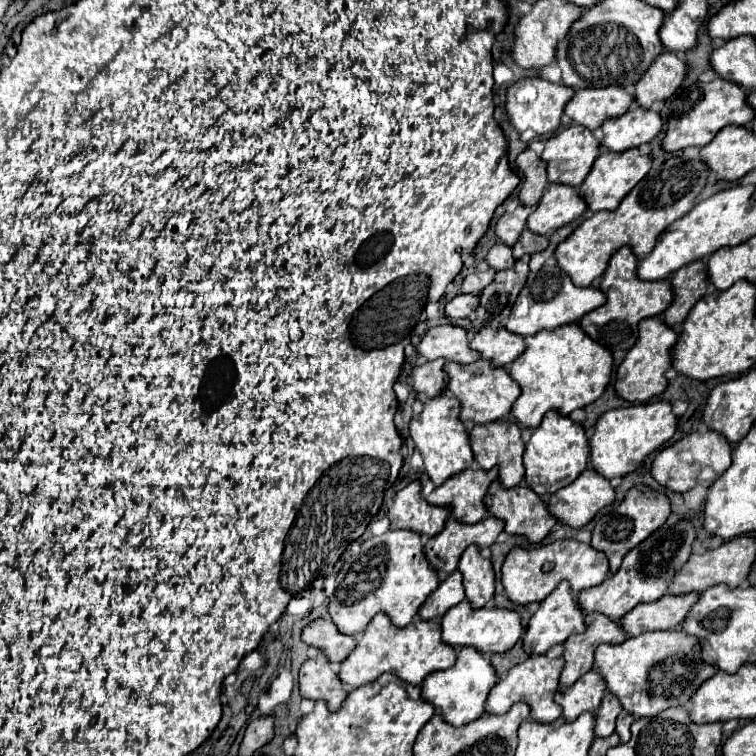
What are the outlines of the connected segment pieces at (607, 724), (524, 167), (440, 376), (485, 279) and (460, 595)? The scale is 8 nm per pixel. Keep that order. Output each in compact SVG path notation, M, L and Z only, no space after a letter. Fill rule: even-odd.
M606 694L596 714L596 736L610 736L614 732L620 710L622 704L618 702L618 698L614 698L614 694Z
M526 148L518 158L516 158L518 168L524 172L524 184L520 188L520 202L526 206L534 206L540 202L546 186L548 186L548 176L546 176L546 162L542 162L542 158Z
M444 358L426 362L418 368L414 368L412 378L414 378L414 390L416 392L426 392L430 398L440 396L446 390L446 372L444 372Z
M484 270L484 272L474 272L474 274L468 274L466 280L462 282L462 292L464 294L478 294L482 288L486 288L492 280L494 280L496 272L494 270Z
M456 570L446 580L442 580L440 586L426 598L418 616L422 620L440 620L442 614L446 614L446 610L454 608L464 598L466 596L464 596L464 586L462 586L462 574L458 574Z

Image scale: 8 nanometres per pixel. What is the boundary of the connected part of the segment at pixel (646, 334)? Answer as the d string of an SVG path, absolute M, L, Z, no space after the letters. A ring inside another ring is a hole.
M660 316L654 318L644 318L638 326L640 336L638 342L634 344L634 348L626 354L624 362L618 366L618 380L616 380L616 392L624 398L624 400L638 400L638 402L646 402L658 394L662 394L668 386L666 380L666 372L672 368L672 348L676 346L680 334L676 330L670 330L670 326L666 326L666 322L662 322Z

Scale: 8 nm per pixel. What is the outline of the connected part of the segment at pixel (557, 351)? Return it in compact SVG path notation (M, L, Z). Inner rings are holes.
M570 324L526 338L524 354L508 366L508 372L522 388L520 398L512 406L512 414L520 426L536 428L552 408L558 408L568 416L570 412L596 402L612 380L614 356L600 342L586 338L586 334L578 330L578 324Z

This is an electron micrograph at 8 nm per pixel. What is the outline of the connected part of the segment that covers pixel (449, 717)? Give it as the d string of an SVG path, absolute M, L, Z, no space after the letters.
M466 646L458 652L456 664L452 668L432 672L422 682L422 696L428 702L432 702L436 708L440 708L446 722L450 722L454 726L462 726L484 714L486 698L488 698L490 690L494 688L496 680L498 680L498 676L496 676L494 666L490 664L490 660L486 660L484 654L478 654L478 650L470 650Z

